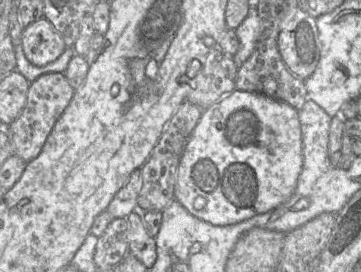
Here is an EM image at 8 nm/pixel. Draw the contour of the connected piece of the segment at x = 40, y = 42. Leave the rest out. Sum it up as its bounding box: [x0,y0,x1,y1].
[21,17,66,67]

